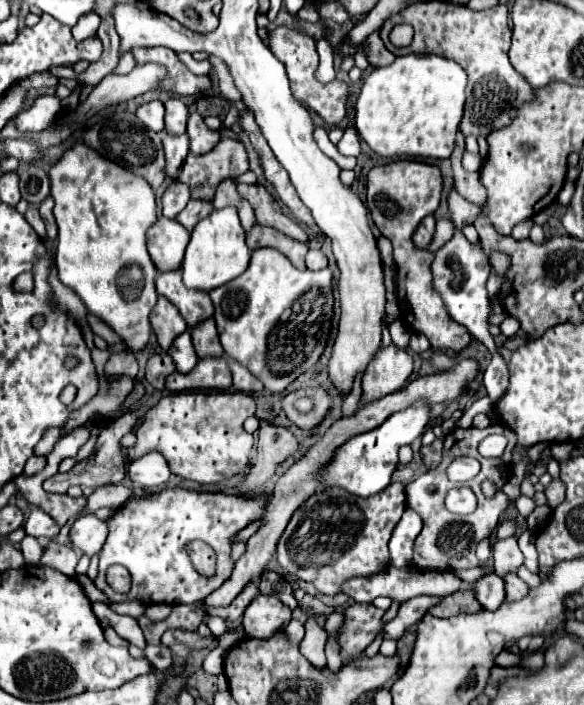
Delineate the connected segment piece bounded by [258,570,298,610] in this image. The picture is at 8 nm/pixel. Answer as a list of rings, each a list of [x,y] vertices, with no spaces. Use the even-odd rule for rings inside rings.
[[[266,570],[260,578],[260,584],[258,584],[258,590],[260,594],[270,594],[270,596],[276,596],[280,598],[290,610],[296,610],[298,608],[298,602],[294,600],[292,596],[292,586],[290,582],[280,576],[278,572],[272,572],[272,570]]]

